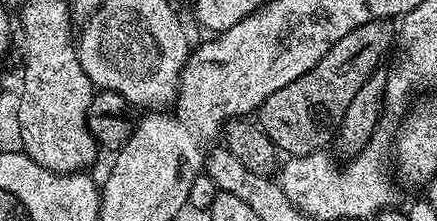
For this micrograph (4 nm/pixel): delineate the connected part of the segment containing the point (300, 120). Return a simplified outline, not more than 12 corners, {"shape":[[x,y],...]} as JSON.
{"shape":[[390,20],[335,41],[275,89],[259,125],[292,157],[328,148],[395,43]]}

